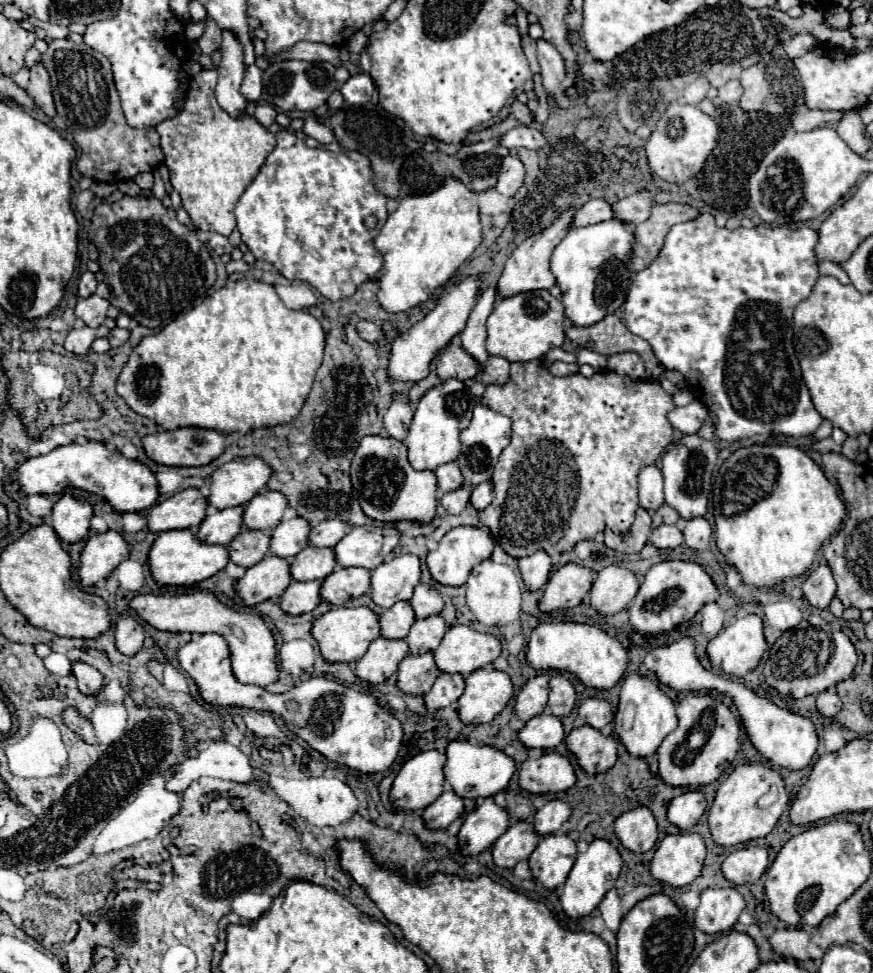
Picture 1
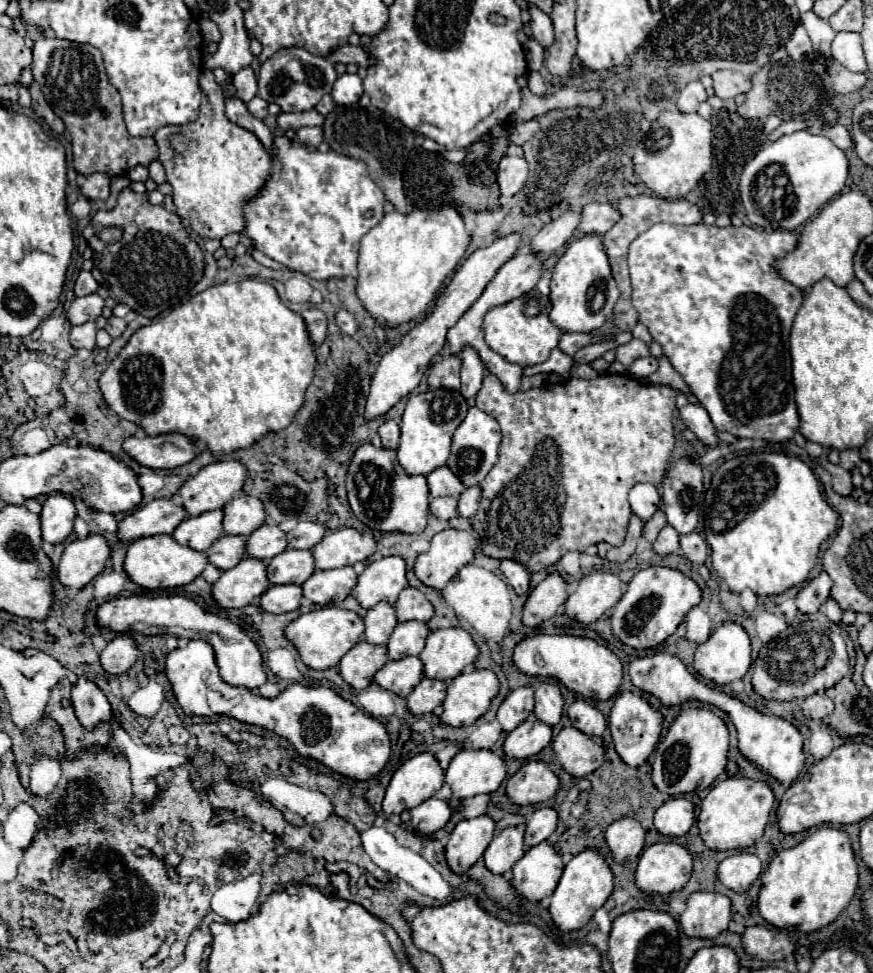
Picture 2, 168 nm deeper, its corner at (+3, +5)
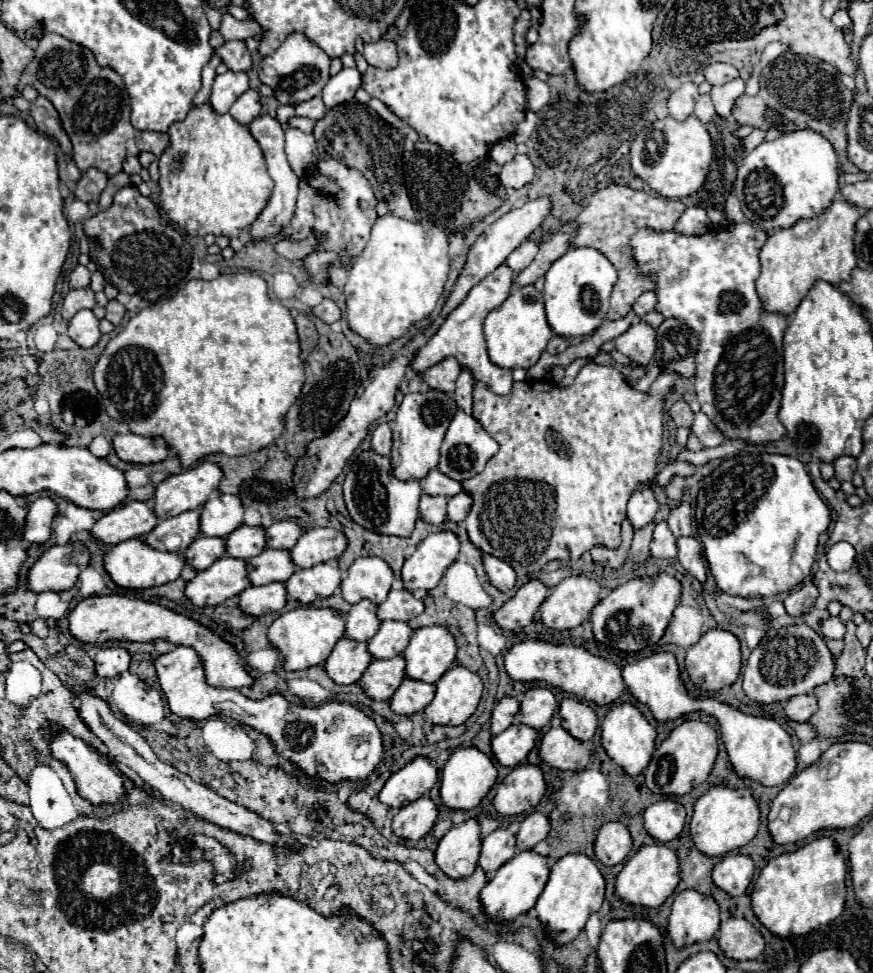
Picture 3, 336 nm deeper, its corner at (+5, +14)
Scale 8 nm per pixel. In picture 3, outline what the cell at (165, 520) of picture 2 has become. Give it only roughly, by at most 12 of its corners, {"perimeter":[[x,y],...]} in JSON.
{"perimeter":[[129,502],[91,528],[115,546],[143,538],[159,520],[147,502]]}

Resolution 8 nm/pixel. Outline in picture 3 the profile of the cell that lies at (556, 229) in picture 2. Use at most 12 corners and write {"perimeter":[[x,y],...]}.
{"perimeter":[[525,240],[505,260],[513,272],[531,264],[539,246]]}

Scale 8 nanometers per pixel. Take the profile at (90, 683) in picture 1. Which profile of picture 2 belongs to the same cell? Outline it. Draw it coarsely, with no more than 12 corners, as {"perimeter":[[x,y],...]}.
{"perimeter":[[87,677],[71,689],[77,719],[85,727],[111,721],[105,693]]}

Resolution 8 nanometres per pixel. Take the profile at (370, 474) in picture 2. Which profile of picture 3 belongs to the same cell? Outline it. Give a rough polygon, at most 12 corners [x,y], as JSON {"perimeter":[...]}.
{"perimeter":[[361,452],[343,498],[365,530],[407,538],[423,490]]}

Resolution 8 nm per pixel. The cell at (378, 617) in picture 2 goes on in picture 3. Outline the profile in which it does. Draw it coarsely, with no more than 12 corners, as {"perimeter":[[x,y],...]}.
{"perimeter":[[361,600],[345,616],[345,638],[367,642],[379,630],[375,604]]}

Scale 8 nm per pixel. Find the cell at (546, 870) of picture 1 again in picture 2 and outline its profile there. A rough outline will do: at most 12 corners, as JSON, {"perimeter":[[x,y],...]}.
{"perimeter":[[543,841],[513,865],[527,901],[549,897],[563,873],[561,853]]}

